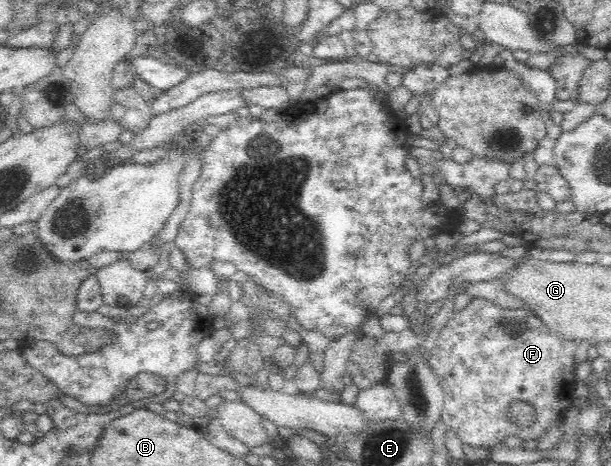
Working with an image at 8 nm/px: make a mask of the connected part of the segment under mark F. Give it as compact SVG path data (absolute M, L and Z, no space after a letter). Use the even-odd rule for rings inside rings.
M474 298L466 308L455 312L439 332L428 361L444 389L441 420L446 430L452 430L460 442L486 450L502 444L509 436L538 442L550 428L564 420L568 408L576 402L578 380L575 366L581 357L576 352L576 343L546 327L532 311L502 308L492 301ZM515 401L532 403L536 408L536 421L532 428L518 427L506 419L507 409Z

